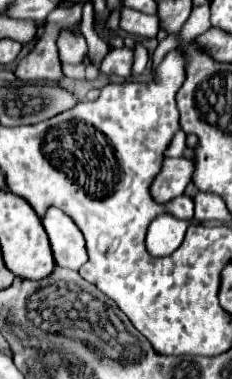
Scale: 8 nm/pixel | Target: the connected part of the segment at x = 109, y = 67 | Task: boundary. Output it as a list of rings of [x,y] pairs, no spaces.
[[[114,48],[102,60],[100,70],[104,74],[116,74],[116,76],[128,78],[130,76],[130,68],[132,68],[132,58],[134,58],[132,50],[128,50],[128,48],[120,48],[118,50],[118,48]]]

